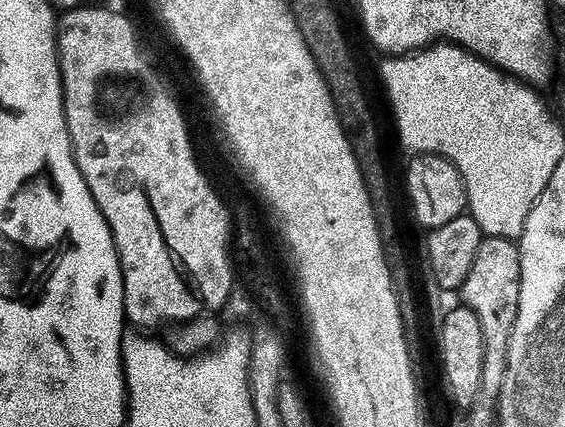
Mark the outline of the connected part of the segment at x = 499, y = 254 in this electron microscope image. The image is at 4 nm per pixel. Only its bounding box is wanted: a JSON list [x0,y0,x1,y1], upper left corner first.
[461,237,521,400]

